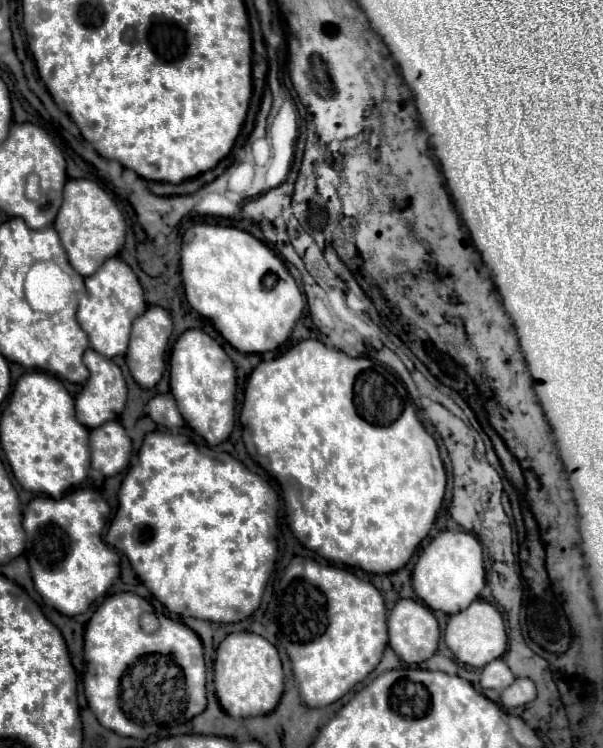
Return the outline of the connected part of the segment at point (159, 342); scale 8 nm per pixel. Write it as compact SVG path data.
M149 306L141 316L137 316L137 320L133 322L131 328L131 342L129 342L129 350L127 350L127 366L131 376L137 380L139 386L143 388L153 388L165 370L165 362L163 362L163 354L165 348L169 344L169 336L173 332L173 322L169 312L163 306Z

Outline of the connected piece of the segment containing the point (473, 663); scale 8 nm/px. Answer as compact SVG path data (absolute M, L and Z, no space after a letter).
M477 598L473 600L473 604L457 614L453 614L445 626L445 644L447 648L455 654L455 658L471 668L483 668L485 664L489 664L495 658L501 658L503 652L507 650L507 634L505 634L505 624L503 618L499 614L499 610Z

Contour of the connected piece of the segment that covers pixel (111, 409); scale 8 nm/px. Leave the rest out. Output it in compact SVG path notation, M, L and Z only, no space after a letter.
M91 348L85 352L83 360L85 360L85 366L89 368L91 376L89 376L87 384L83 386L83 390L79 392L79 396L75 398L75 412L77 412L77 420L83 426L97 428L97 426L101 426L101 424L105 424L109 420L117 420L119 418L119 414L125 408L127 386L125 386L125 378L121 374L121 368L113 360L101 356L99 352L95 352Z

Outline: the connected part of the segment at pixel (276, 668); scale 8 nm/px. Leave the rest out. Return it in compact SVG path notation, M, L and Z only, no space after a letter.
M253 632L227 634L215 658L215 694L223 710L233 718L269 714L283 694L283 668L277 648Z

